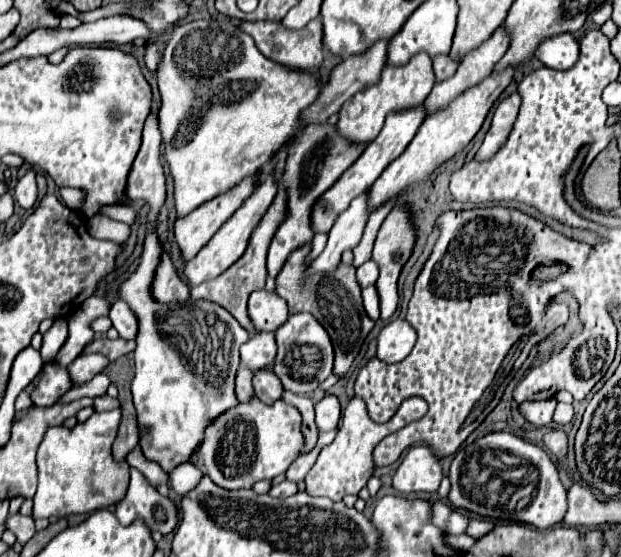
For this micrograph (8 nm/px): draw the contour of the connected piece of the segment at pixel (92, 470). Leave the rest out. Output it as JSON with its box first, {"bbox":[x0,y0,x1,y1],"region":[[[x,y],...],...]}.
{"bbox":[33,408,130,520],"region":[[[121,408],[103,414],[93,412],[89,420],[75,424],[73,428],[55,426],[45,432],[36,454],[38,485],[33,497],[33,520],[43,516],[61,518],[69,514],[93,512],[115,504],[119,496],[125,494],[130,467],[125,462],[116,463],[111,453],[121,416]]]}

